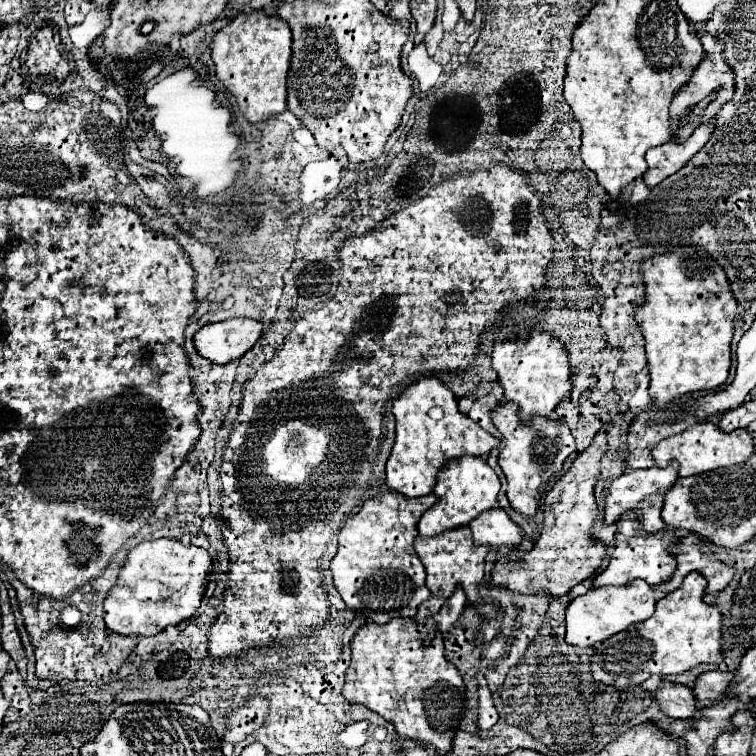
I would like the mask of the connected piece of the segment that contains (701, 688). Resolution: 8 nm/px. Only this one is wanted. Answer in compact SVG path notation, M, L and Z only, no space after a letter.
M704 672L694 680L694 696L696 700L704 702L704 700L720 700L726 694L726 688L732 680L732 672Z

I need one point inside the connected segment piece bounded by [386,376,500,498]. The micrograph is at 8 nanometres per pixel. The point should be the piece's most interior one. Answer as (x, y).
(430, 429)

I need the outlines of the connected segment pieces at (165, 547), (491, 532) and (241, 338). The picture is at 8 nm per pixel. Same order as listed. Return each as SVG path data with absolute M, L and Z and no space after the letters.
M174 538L140 542L128 552L118 582L104 600L104 622L122 636L154 636L168 624L180 624L198 610L210 572L212 558L204 548L182 544Z
M490 508L482 512L476 520L470 522L470 528L476 544L518 546L524 538L524 530L512 522L502 508Z
M230 318L202 326L194 344L198 352L214 364L228 364L244 356L260 338L262 322L252 318Z

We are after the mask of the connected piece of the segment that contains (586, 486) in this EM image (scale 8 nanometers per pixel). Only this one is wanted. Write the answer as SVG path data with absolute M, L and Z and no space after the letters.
M586 448L572 462L572 468L552 486L544 500L544 528L534 548L524 556L502 556L492 568L490 586L500 586L518 594L564 596L572 590L572 586L596 574L606 556L606 546L590 538L590 528L598 516L592 492L600 474L600 460L604 452L606 448Z

